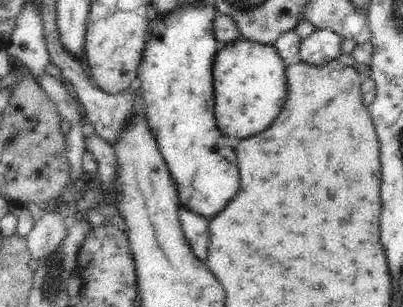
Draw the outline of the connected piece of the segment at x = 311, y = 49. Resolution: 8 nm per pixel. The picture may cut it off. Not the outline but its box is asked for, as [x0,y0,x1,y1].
[287,29,343,67]

